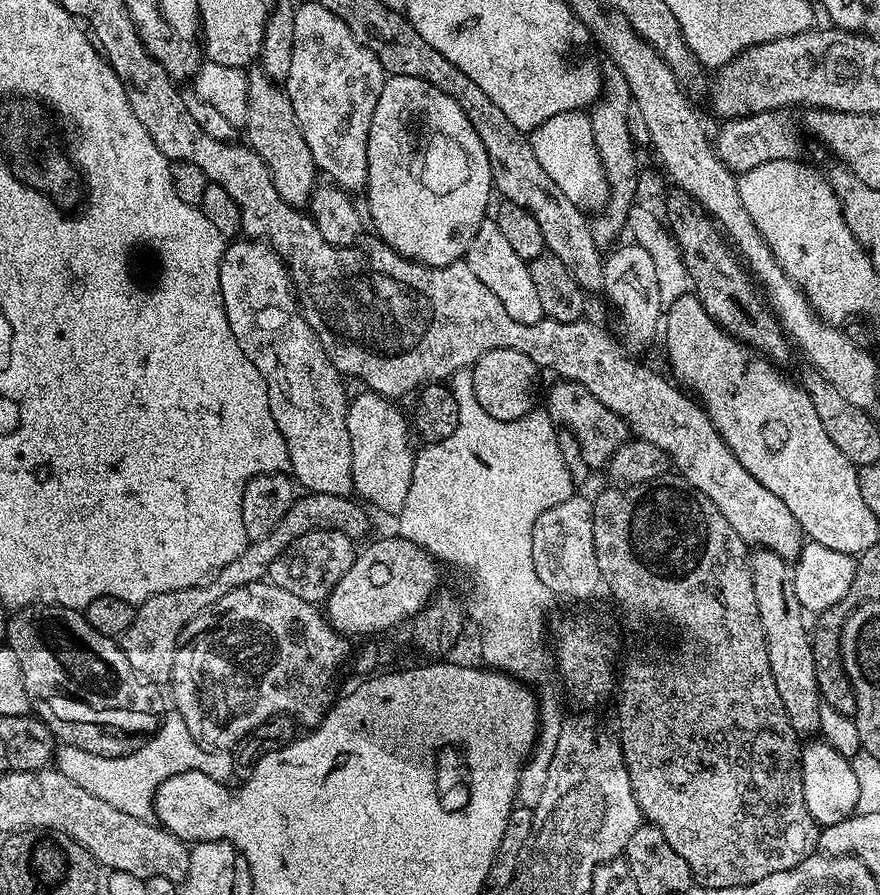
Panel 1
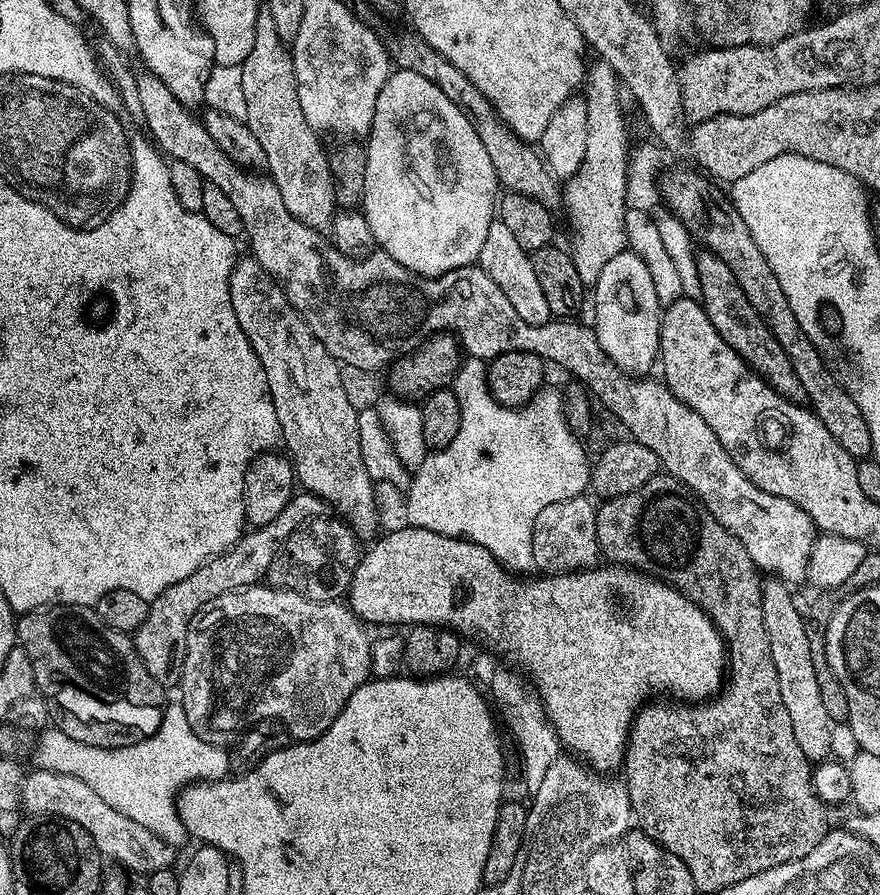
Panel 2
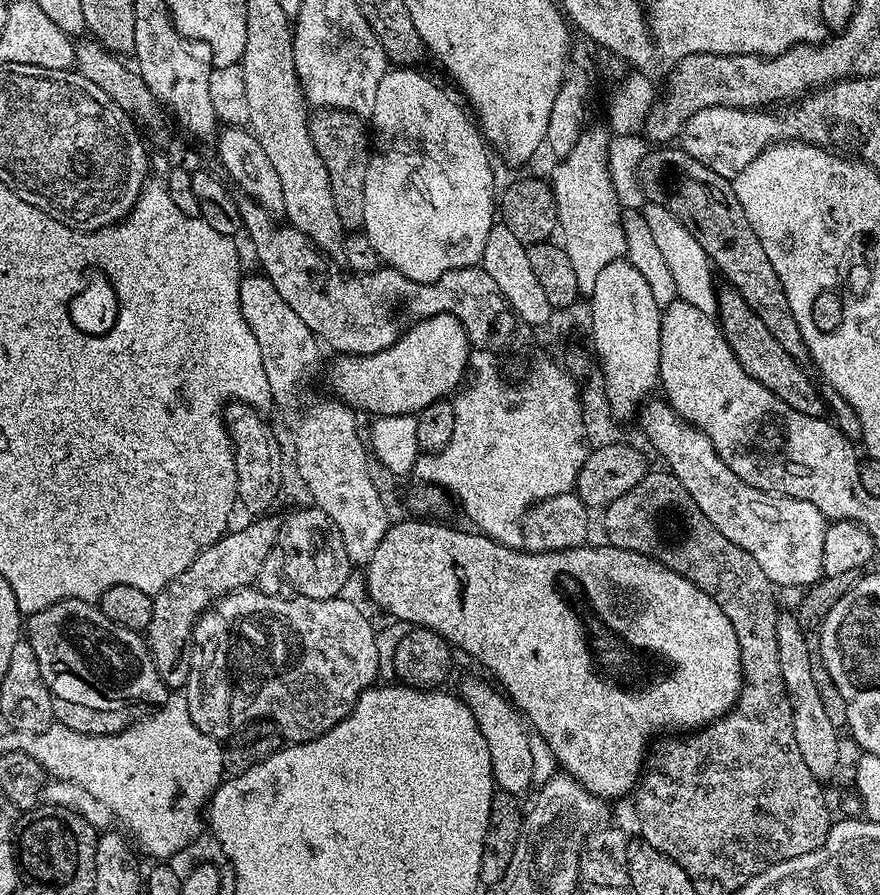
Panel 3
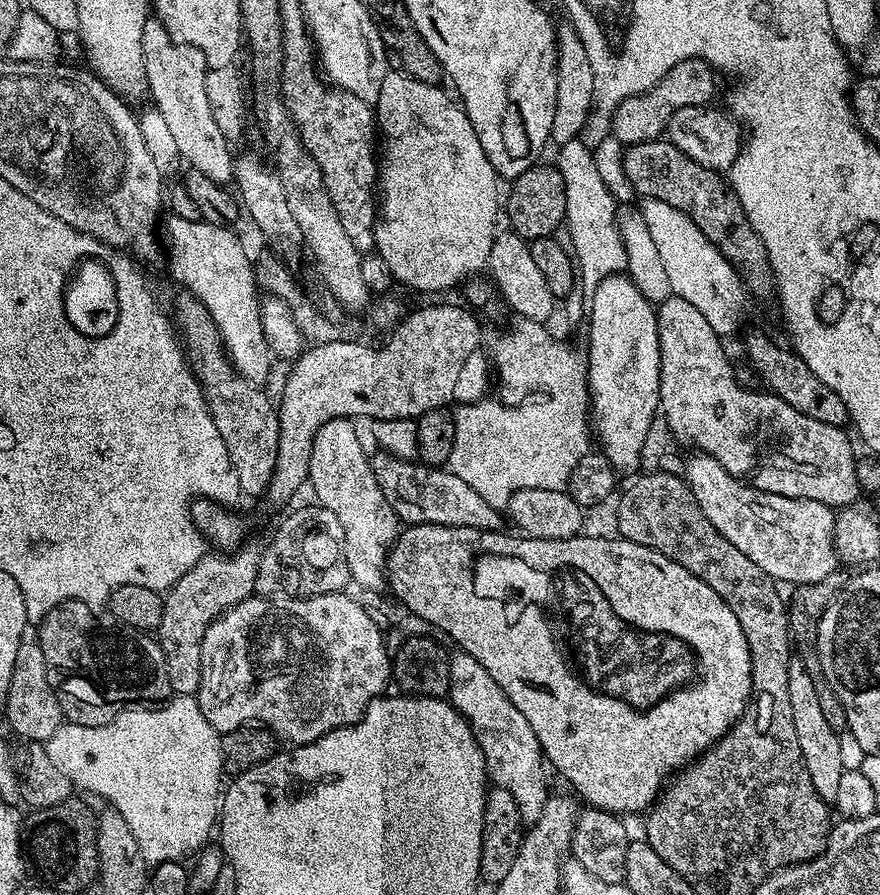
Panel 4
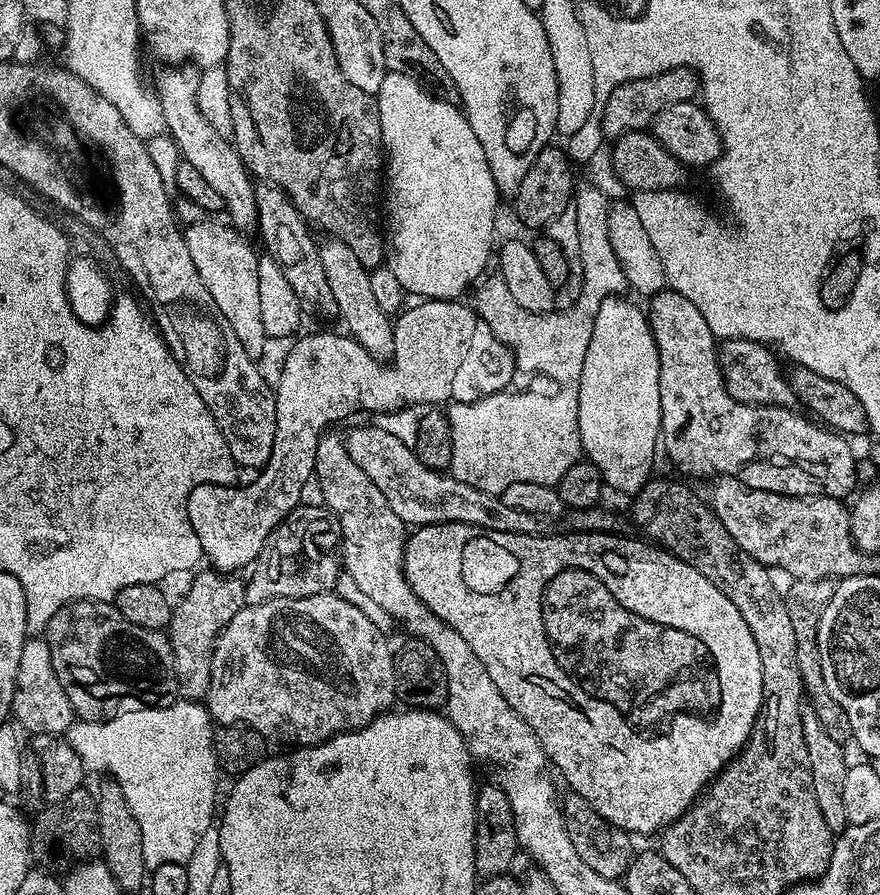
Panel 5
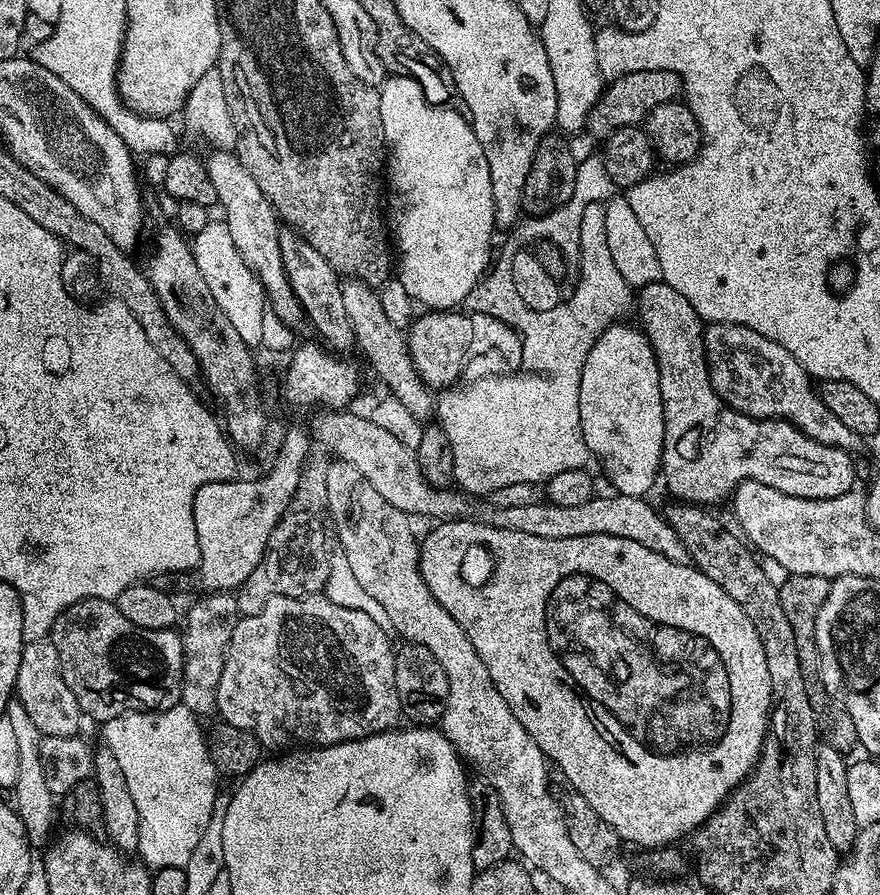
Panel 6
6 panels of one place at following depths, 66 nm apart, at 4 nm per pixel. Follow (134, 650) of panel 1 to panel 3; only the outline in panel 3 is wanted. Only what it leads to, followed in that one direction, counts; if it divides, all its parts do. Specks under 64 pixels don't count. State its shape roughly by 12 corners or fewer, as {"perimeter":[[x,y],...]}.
{"perimeter":[[260,514],[201,550],[152,597],[148,650],[187,685],[200,615],[255,585],[281,517]]}

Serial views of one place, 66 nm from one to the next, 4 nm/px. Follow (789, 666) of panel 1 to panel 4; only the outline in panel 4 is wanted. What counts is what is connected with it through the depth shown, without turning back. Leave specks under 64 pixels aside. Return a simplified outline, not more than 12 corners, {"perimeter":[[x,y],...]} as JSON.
{"perimeter":[[792,659],[790,706],[810,782],[835,805],[846,771],[841,733],[814,678]]}

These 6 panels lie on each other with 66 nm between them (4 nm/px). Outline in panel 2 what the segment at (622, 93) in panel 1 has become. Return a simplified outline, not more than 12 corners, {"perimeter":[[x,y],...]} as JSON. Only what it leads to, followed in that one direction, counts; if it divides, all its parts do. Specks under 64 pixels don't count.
{"perimeter":[[587,65],[586,154],[562,208],[586,282],[628,248],[622,85]]}

